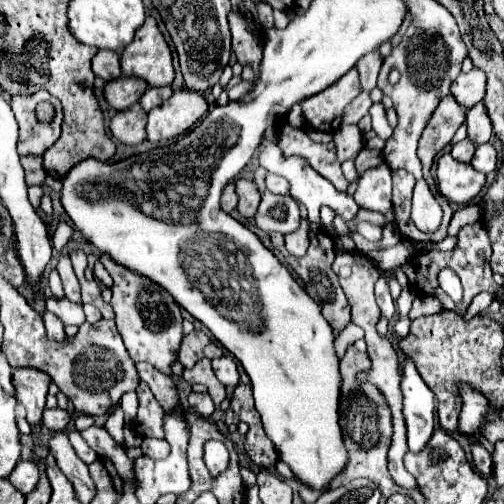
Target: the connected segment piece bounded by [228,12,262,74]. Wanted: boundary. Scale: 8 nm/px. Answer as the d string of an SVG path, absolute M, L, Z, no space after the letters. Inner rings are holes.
M234 12L228 14L230 32L232 32L232 50L240 64L252 64L254 72L258 74L258 64L262 58L262 34L248 32L246 20Z

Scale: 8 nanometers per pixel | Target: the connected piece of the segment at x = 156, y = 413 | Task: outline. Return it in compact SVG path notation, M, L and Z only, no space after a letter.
M140 382L140 386L136 388L140 406L138 406L138 414L134 420L134 430L140 436L152 436L152 438L164 438L162 432L162 418L164 418L164 410L158 404L158 400L154 398L152 390L148 388L146 382Z

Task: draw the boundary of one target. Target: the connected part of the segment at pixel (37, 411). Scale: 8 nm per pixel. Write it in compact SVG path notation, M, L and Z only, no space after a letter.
M16 368L12 382L16 386L16 400L26 408L28 424L32 428L40 426L50 386L50 376L40 370Z

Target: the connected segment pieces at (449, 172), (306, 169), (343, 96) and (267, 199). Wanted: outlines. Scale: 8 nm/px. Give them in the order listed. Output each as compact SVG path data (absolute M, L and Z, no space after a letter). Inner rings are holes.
M448 152L438 160L438 190L450 202L472 202L480 194L484 182L486 176L482 172L476 172L470 164L456 162Z
M264 140L262 144L264 144L264 146L262 146L262 152L260 152L260 166L266 168L266 170L272 172L272 174L284 176L284 178L290 182L290 194L292 194L296 200L300 200L300 202L308 208L308 218L310 218L312 222L317 223L321 229L324 227L320 221L320 208L322 208L322 206L330 206L344 222L350 222L350 220L356 218L360 206L356 204L356 200L354 200L350 194L338 192L338 190L332 186L332 182L328 182L326 178L322 178L322 176L320 176L314 168L310 168L310 166L306 164L306 160L302 160L300 156L284 158L282 152L280 152L280 148L278 148L274 142Z
M352 68L348 74L344 74L344 78L340 78L340 82L336 82L336 86L328 86L324 94L316 94L300 104L304 122L318 132L334 134L340 128L344 108L360 92L362 86L358 80L358 70Z
M266 192L262 196L260 208L254 218L256 218L256 226L260 230L264 230L266 234L270 234L270 232L290 234L290 232L298 230L298 226L300 226L298 204L288 194L276 196L276 194Z

